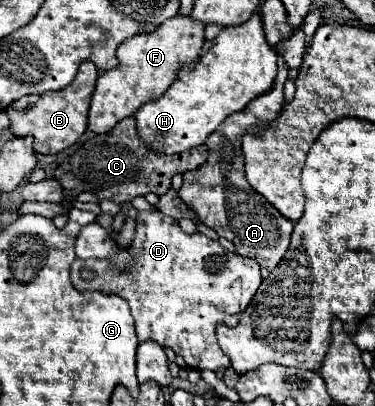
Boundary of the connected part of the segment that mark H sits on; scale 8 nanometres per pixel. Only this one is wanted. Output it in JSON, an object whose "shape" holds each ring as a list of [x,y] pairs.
{"shape":[[[259,16],[225,28],[205,48],[195,62],[179,68],[177,80],[161,98],[143,104],[135,112],[137,134],[151,150],[175,154],[201,146],[227,116],[243,110],[253,98],[271,88],[277,74],[277,54],[263,36]]]}

